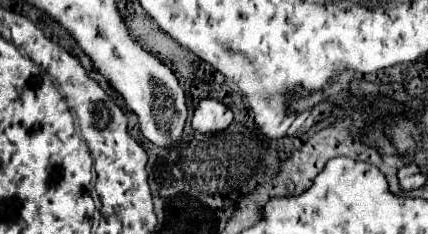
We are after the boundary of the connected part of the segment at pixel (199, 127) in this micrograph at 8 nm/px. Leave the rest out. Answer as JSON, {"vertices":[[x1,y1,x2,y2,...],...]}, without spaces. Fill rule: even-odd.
{"vertices":[[205,98,197,104,191,126,195,132,201,134,217,134,223,132,231,122,233,122,233,112,225,104]]}

